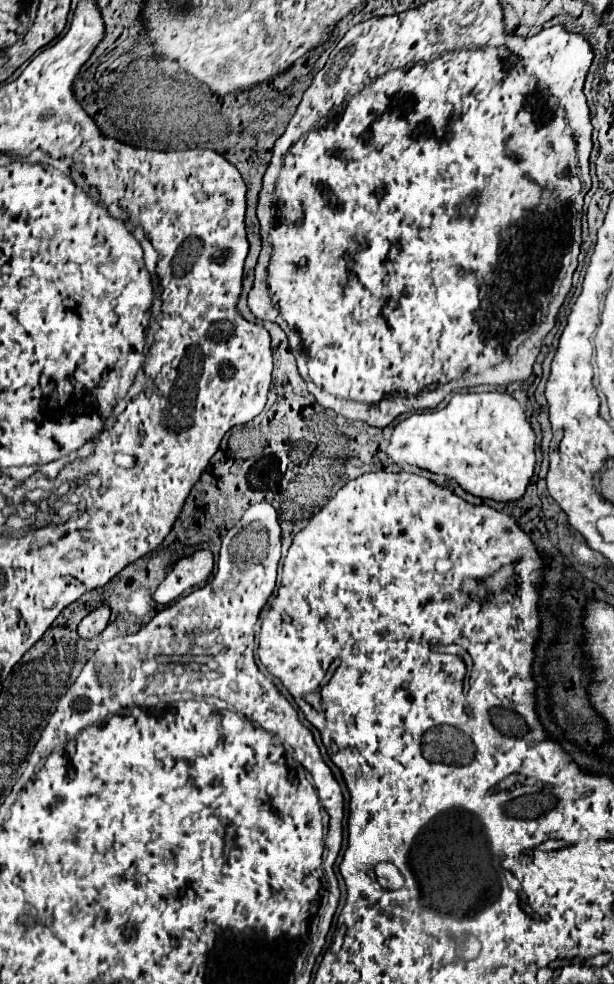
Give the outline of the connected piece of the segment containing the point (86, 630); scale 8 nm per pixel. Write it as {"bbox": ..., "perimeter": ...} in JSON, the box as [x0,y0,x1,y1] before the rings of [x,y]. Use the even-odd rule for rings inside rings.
{"bbox":[78,606,110,638],"perimeter":[[[100,606],[94,612],[90,612],[80,624],[78,624],[78,636],[80,638],[94,638],[100,632],[104,632],[106,624],[108,624],[108,616],[110,616],[110,608],[108,606]]]}

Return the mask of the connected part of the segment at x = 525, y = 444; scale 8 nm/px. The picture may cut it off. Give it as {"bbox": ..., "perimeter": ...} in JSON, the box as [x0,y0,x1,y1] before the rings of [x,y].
{"bbox":[386,390,536,502],"perimeter":[[[466,390],[449,394],[452,400],[444,408],[436,408],[432,412],[414,412],[410,418],[396,424],[390,444],[386,448],[386,454],[396,464],[412,464],[412,466],[426,468],[430,472],[454,478],[466,492],[474,496],[492,498],[500,502],[518,500],[524,494],[536,464],[536,454],[534,454],[536,436],[530,428],[530,422],[524,410],[512,396],[502,392],[457,394],[462,392]]]}

